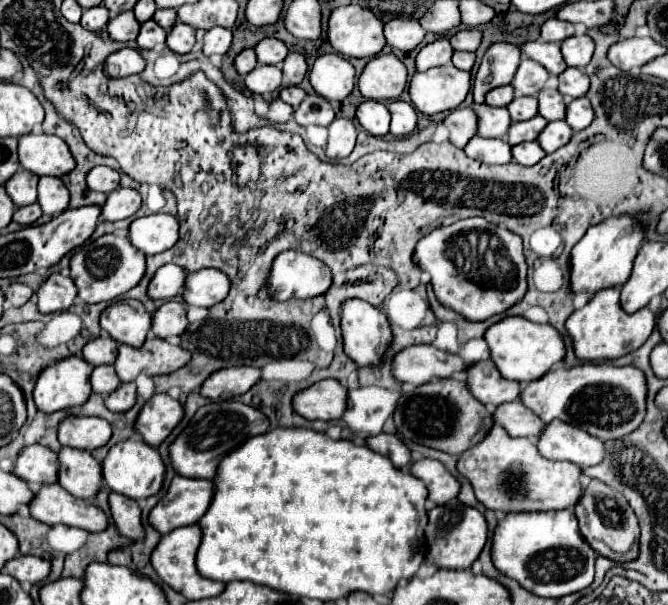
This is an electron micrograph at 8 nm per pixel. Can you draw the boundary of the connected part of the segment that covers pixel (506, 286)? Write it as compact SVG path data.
M469 217L447 227L437 227L415 247L417 265L431 275L439 303L467 321L485 321L517 303L527 291L527 265L521 237L489 223Z

